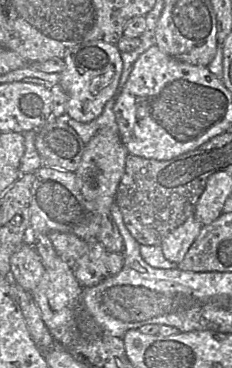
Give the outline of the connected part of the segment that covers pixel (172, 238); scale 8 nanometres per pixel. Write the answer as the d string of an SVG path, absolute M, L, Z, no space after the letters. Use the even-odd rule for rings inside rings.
M191 217L172 231L161 243L165 258L171 262L180 263L198 237L203 226L205 225Z

